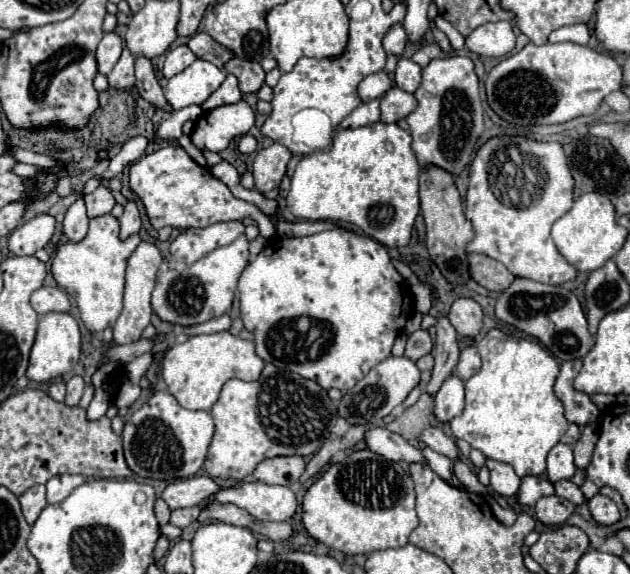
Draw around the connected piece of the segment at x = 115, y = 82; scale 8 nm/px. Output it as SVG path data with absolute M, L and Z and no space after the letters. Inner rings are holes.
M124 47L120 61L108 73L108 83L112 89L130 89L134 85L134 55Z

